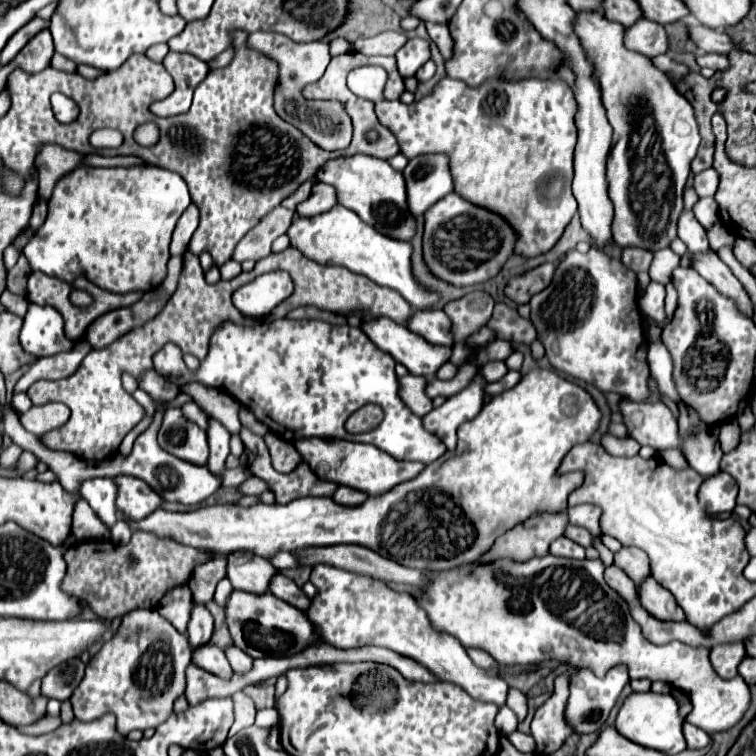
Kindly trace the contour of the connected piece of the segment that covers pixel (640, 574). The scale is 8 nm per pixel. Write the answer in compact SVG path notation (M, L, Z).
M622 548L614 554L614 564L624 570L636 582L636 586L640 586L650 576L650 560L646 552L638 548Z

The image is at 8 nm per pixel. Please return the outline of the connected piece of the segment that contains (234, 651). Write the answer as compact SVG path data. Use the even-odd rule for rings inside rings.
M236 646L226 648L226 658L228 658L232 670L238 674L246 674L246 670L250 670L250 666L252 666L252 658L246 652L238 650Z

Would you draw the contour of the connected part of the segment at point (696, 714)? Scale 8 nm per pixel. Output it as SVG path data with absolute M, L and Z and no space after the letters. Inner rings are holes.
M542 556L542 558L530 558L526 562L514 562L510 558L498 558L494 562L484 562L484 564L466 564L466 566L458 566L458 568L452 568L452 570L444 570L444 572L432 572L432 570L426 570L424 572L426 576L426 582L424 586L420 588L420 596L414 596L414 600L418 602L418 606L422 606L422 610L426 610L428 618L430 618L430 624L434 626L434 630L438 632L444 632L444 634L450 634L454 638L458 638L462 642L464 648L468 646L474 646L474 648L480 648L484 652L488 652L496 662L500 664L532 664L532 662L542 662L542 660L550 660L550 658L558 658L558 660L566 660L568 664L576 666L576 668L592 668L594 674L602 676L606 674L606 670L618 666L618 664L626 664L628 670L630 670L630 678L648 678L648 680L662 680L678 690L684 690L684 694L690 696L692 700L692 712L686 716L686 722L706 730L708 734L716 734L716 732L724 732L724 730L730 730L732 726L736 726L744 714L748 712L750 708L750 688L748 684L742 680L742 676L736 676L732 680L722 680L712 664L710 664L710 658L708 658L708 648L704 646L688 646L684 642L668 642L668 644L662 644L662 646L656 646L652 642L648 642L642 632L640 632L640 626L632 620L630 612L628 612L628 604L604 582L604 564L600 560L572 560L572 558L558 558L558 556Z

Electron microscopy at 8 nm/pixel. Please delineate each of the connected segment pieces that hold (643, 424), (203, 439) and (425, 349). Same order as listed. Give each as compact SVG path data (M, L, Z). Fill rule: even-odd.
M624 398L620 410L630 436L640 446L652 446L658 452L680 448L678 422L666 404L644 404Z
M172 406L164 414L162 428L158 432L158 444L172 456L198 466L206 466L210 456L206 432L190 422L182 410L176 410Z
M366 320L362 330L378 348L392 354L392 358L404 364L414 376L436 376L438 368L448 361L446 348L426 342L422 336L410 332L404 326L398 326L394 320Z

